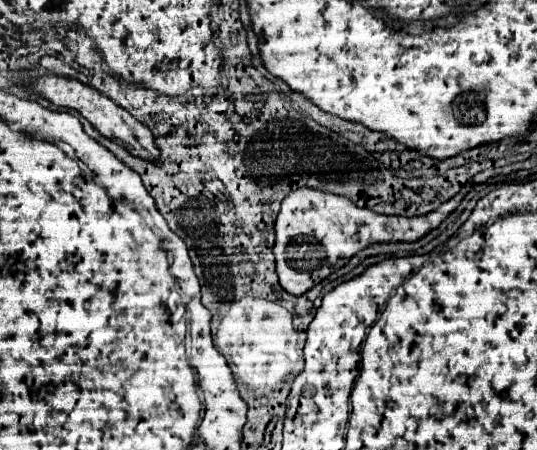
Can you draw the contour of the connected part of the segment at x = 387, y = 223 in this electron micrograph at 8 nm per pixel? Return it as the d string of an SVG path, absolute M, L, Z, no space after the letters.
M471 183L465 185L453 199L437 207L435 211L421 215L421 217L391 217L383 213L375 213L371 209L357 207L351 199L333 195L321 189L299 187L289 193L283 203L281 211L275 221L277 241L273 253L277 257L277 273L283 289L291 295L303 295L313 285L327 279L333 271L341 269L369 245L375 243L399 243L407 241L413 243L427 235L431 229L439 227L439 223L457 209L461 199L471 191Z

